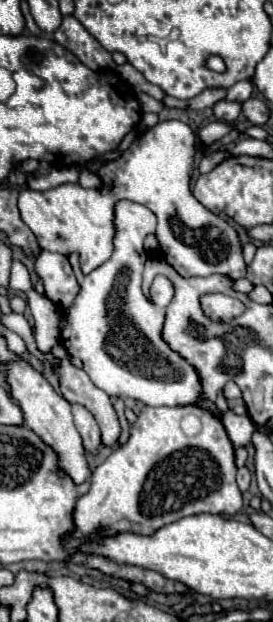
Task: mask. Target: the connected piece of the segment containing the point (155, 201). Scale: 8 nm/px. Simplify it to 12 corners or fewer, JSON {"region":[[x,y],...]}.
{"region":[[138,134],[100,190],[22,190],[42,250],[110,258],[114,204],[156,214],[180,276],[246,276],[236,230],[190,190],[196,134]]}

